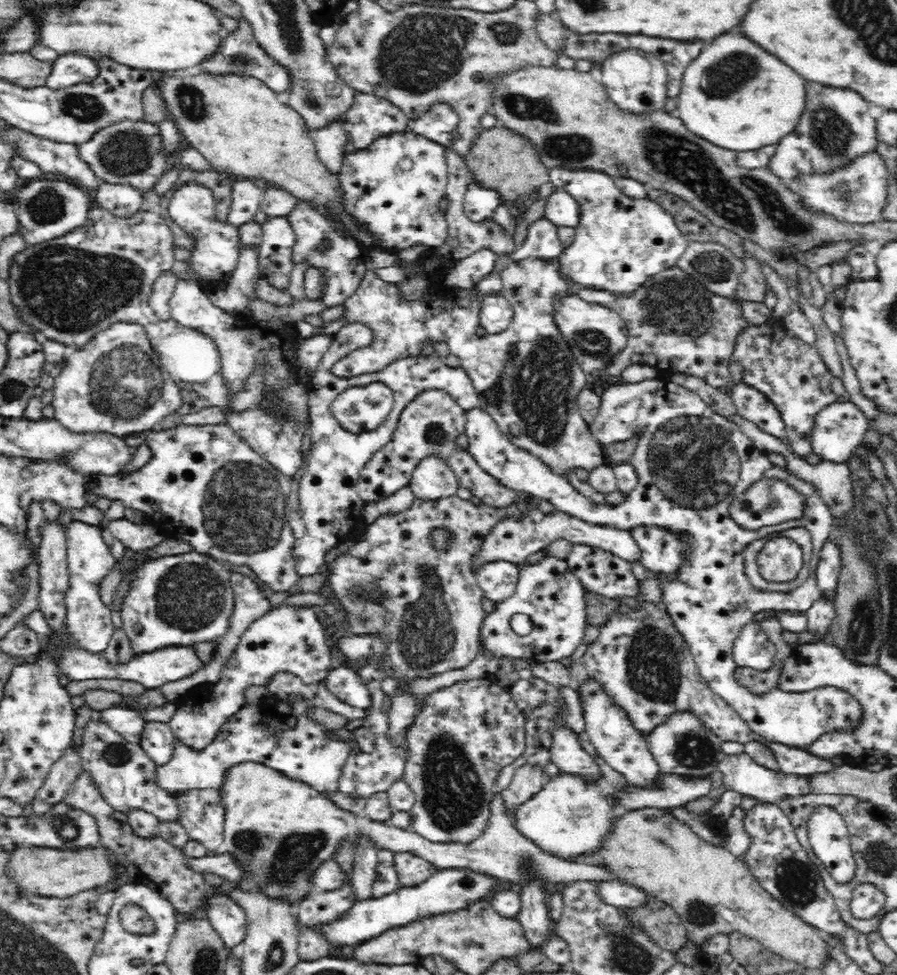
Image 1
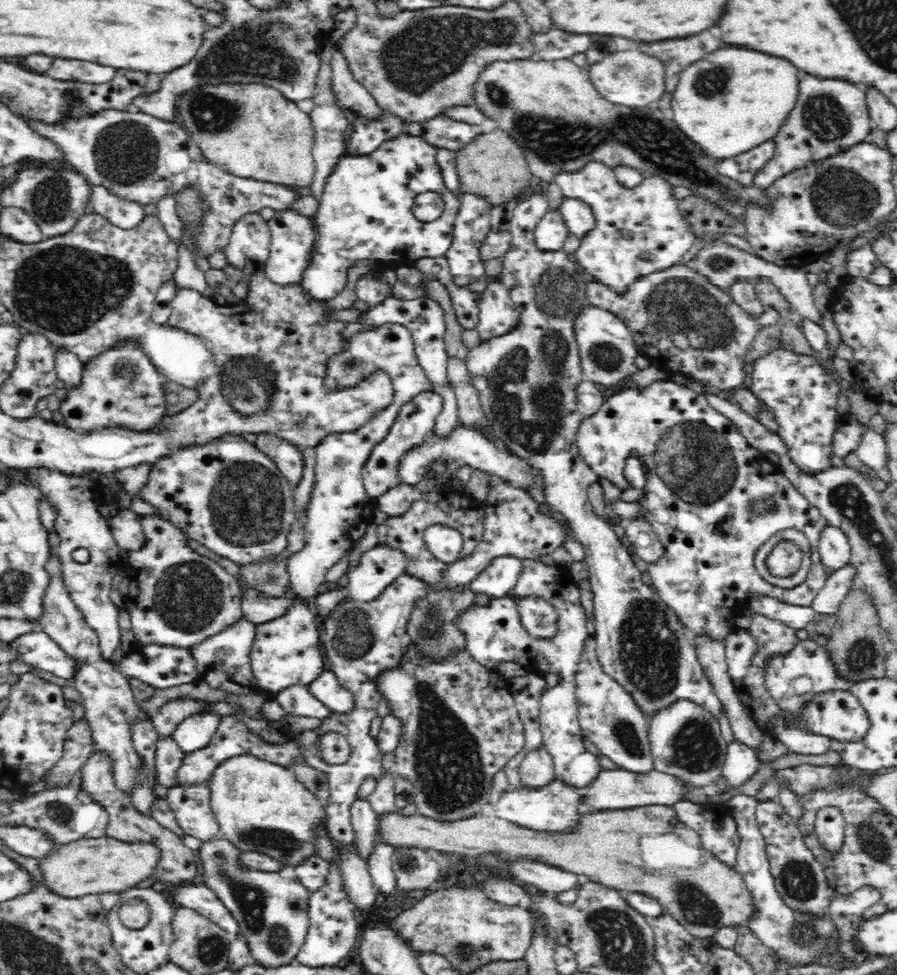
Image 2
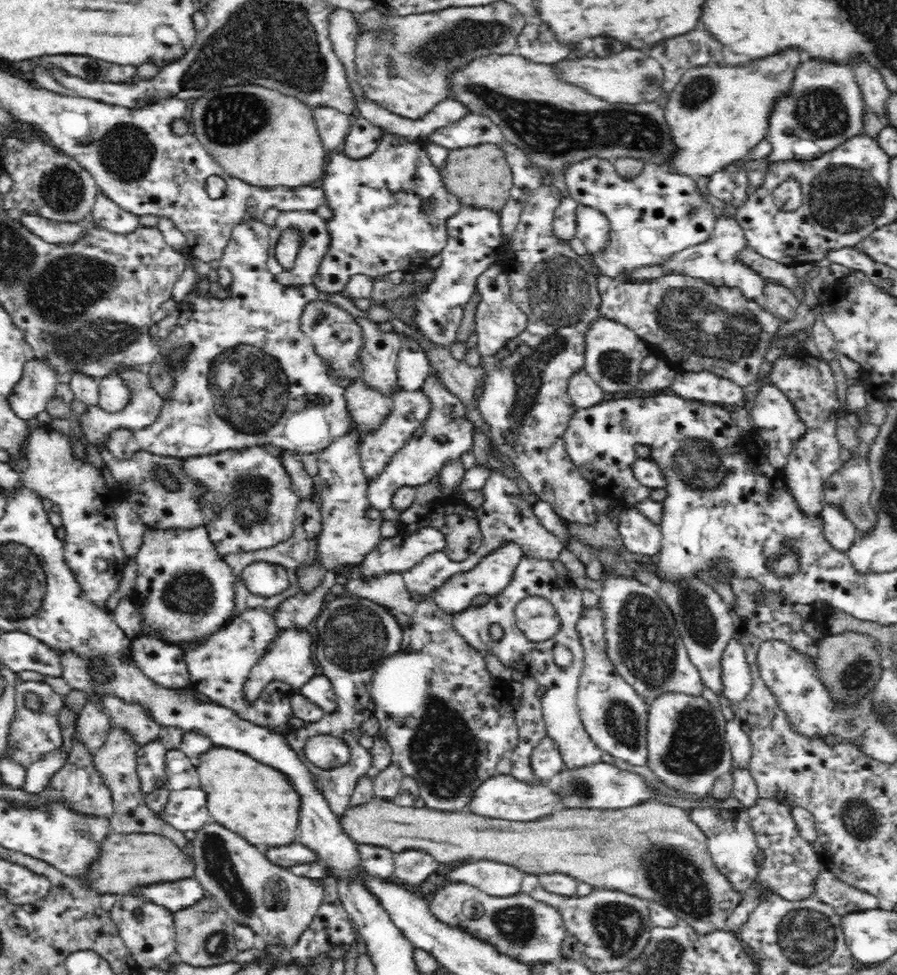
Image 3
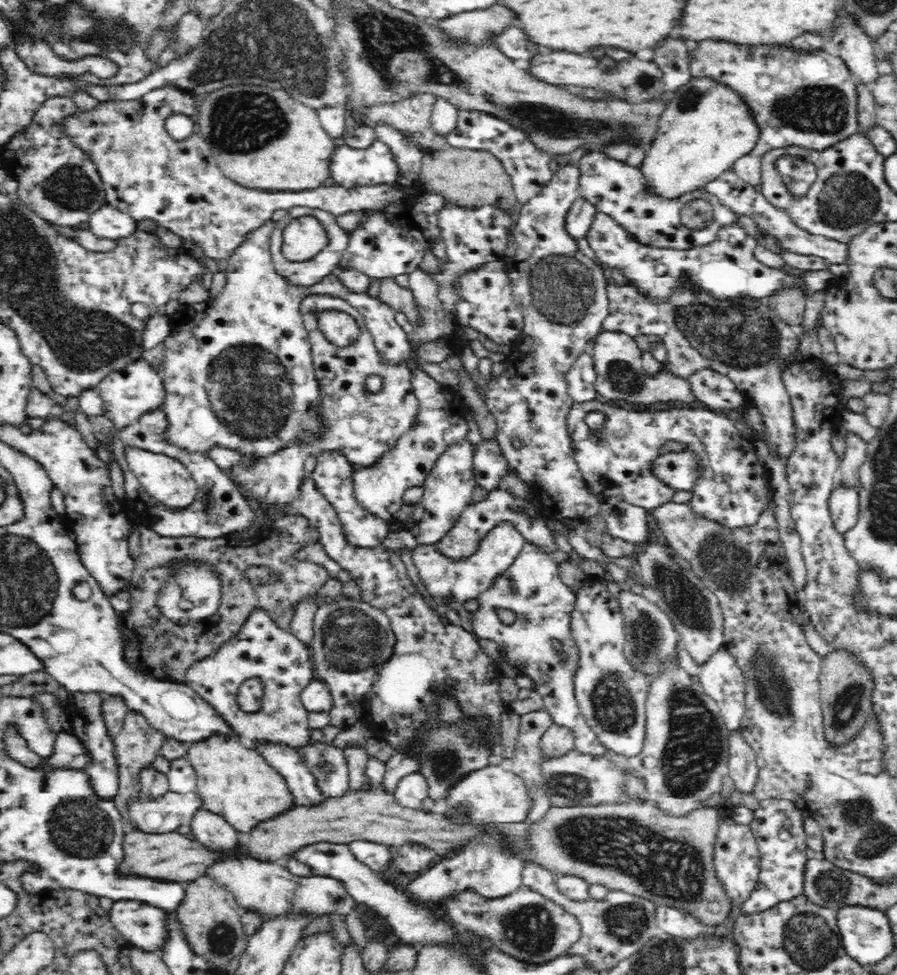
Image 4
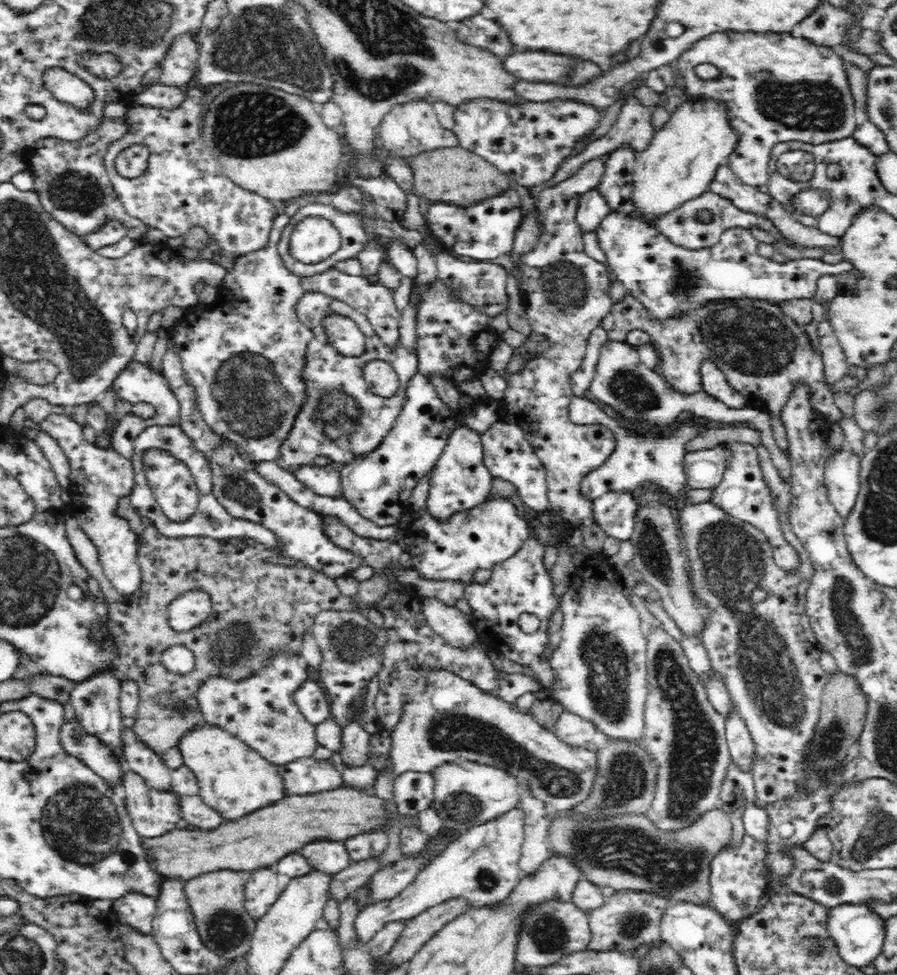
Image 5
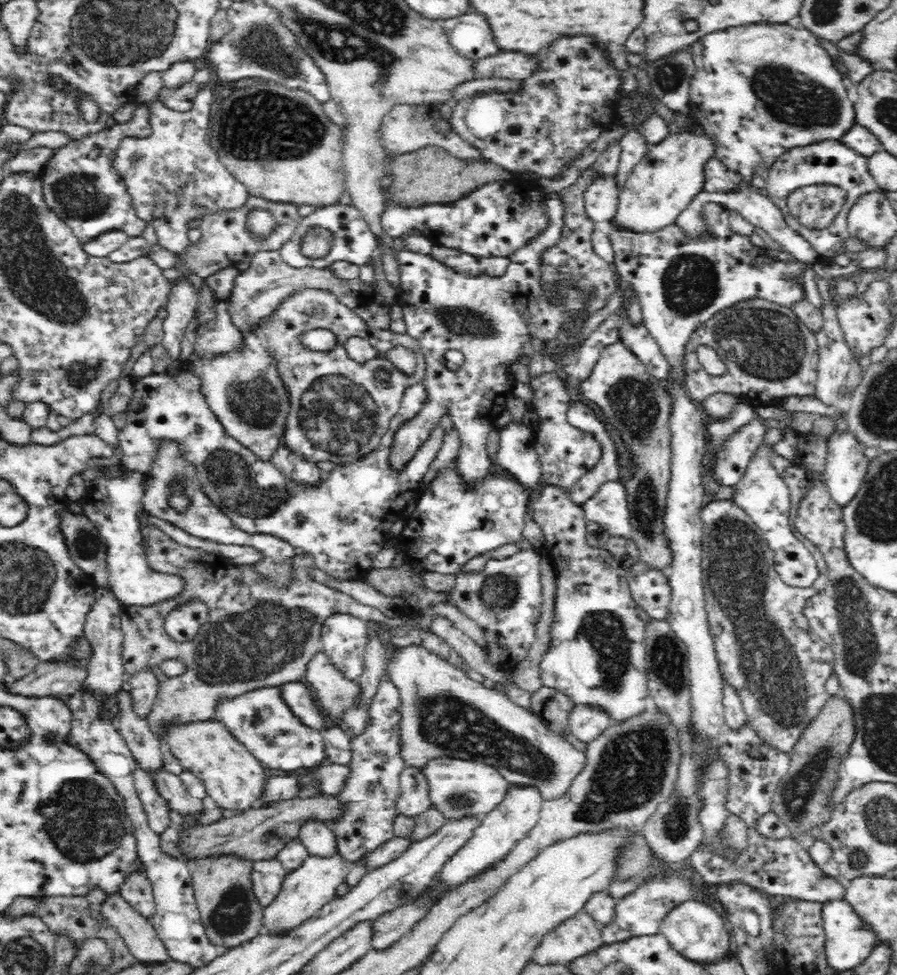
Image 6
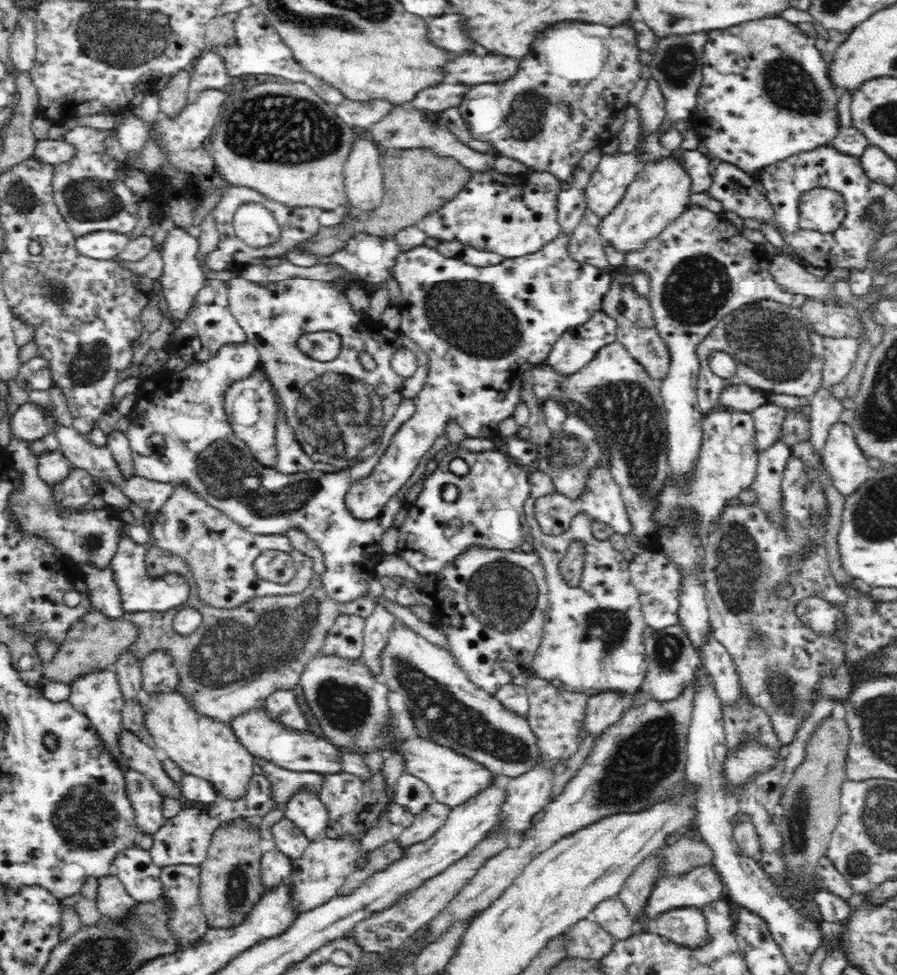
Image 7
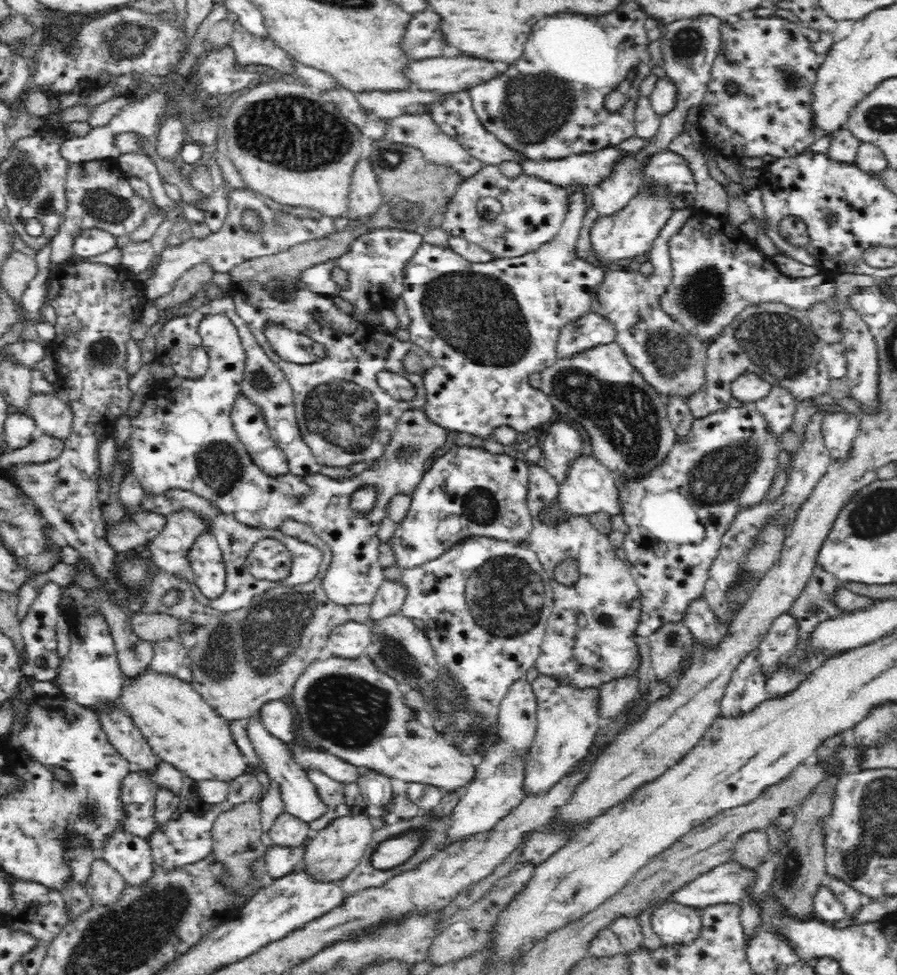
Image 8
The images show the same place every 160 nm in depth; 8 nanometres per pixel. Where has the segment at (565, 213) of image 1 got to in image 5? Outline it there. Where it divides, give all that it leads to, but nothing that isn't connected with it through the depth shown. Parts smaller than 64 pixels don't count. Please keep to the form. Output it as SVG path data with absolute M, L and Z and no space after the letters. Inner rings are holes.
M622 211L607 214L594 231L610 270L624 284L628 294L660 323L677 320L708 304L736 298L754 298L775 305L794 299L811 299L816 294L816 281L820 277L827 274L839 276L854 270L854 263L848 259L836 264L814 258L775 262L758 253L757 240L750 229L742 227L726 227L718 245L701 250L677 246L656 225Z

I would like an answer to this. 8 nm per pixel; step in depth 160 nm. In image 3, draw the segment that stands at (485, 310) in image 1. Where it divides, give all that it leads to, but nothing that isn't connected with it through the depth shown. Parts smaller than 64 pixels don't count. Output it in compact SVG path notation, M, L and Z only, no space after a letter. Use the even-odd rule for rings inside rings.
M492 263L488 270L478 276L475 291L480 296L480 300L476 304L476 312L474 312L475 331L476 336L478 336L478 354L480 354L481 358L484 356L496 356L500 350L505 348L508 340L516 338L518 334L526 330L527 316L510 299L511 288L508 283L508 276L497 263Z

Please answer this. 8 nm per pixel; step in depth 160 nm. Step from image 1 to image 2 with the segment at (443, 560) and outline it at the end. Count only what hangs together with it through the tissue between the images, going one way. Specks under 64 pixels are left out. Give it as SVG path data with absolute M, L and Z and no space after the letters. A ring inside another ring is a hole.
M446 488L442 492L422 495L412 503L412 507L408 508L405 514L388 517L382 525L378 526L377 540L378 543L388 543L390 547L408 553L410 562L408 562L406 573L414 575L432 586L440 580L439 576L442 571L447 569L448 564L438 560L426 548L423 541L423 532L426 528L440 524L462 535L463 547L459 555L459 558L462 559L474 552L480 544L485 531L485 520L485 513L479 502ZM466 585L456 589L447 589L429 595L424 601L418 601L406 624L406 641L416 643L418 649L432 657L444 658L452 649L464 649L463 634L453 625L454 617L466 607L474 605L475 594L466 589Z

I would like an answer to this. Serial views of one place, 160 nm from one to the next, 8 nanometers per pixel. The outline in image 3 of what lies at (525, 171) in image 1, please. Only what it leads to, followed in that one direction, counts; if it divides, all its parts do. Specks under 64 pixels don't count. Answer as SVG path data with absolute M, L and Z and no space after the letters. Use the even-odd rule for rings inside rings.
M495 144L450 150L446 162L437 167L444 188L458 197L460 204L499 212L506 206L513 176L504 153Z

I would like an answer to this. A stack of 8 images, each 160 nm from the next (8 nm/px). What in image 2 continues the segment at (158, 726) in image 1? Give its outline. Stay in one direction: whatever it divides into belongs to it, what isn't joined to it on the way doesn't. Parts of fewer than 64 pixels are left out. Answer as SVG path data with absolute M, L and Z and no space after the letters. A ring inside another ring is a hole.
M160 736L156 748L157 782L160 786L168 789L178 786L178 770L184 764L184 754L174 739Z

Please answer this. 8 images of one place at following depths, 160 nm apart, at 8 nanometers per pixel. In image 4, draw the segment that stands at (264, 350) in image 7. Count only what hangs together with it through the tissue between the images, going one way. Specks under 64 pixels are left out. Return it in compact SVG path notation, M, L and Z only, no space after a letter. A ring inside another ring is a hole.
M315 294L303 297L300 310L306 330L308 331L308 341L310 341L310 350L315 372L315 381L318 383L319 390L319 400L317 406L315 406L314 415L309 418L312 418L314 421L316 419L319 419L319 424L321 424L319 428L321 428L321 431L318 434L298 434L299 437L292 439L292 442L290 442L288 446L282 447L281 450L274 452L270 457L257 459L254 466L244 466L243 464L242 466L233 466L232 468L230 468L230 470L227 471L228 475L234 482L241 482L241 484L245 486L247 490L253 492L254 497L256 497L256 501L258 501L259 504L265 504L265 508L270 508L270 506L278 506L278 504L281 504L281 506L289 506L289 508L295 507L296 502L298 501L298 496L300 496L301 494L302 484L304 483L305 478L308 477L307 473L305 472L305 461L307 459L310 459L311 457L320 456L320 454L322 453L340 453L342 454L342 457L346 457L346 461L348 461L348 463L352 464L354 467L370 466L370 464L374 464L374 462L376 462L376 460L378 460L378 458L380 458L380 456L382 456L384 452L390 450L391 446L394 446L398 435L401 435L413 423L413 418L415 412L417 411L417 400L415 400L413 389L411 388L411 370L410 367L408 367L407 360L399 363L386 363L386 361L384 361L384 357L380 356L380 352L378 352L378 349L374 344L372 333L368 330L368 327L366 325L366 319L362 316L362 314L360 314L360 311L356 307L353 307L348 301L342 300L338 297L325 294ZM319 310L338 310L352 315L354 319L356 319L356 322L358 323L358 328L360 329L360 336L358 336L358 340L356 340L356 342L354 342L352 346L346 346L346 348L336 348L336 346L332 346L332 344L330 344L330 342L326 340L326 336L324 336L322 330L318 328L317 318L315 314ZM376 373L382 375L382 377L386 379L386 384L384 384L384 388L382 388L382 391L380 393L371 393L367 389L365 378L369 374Z

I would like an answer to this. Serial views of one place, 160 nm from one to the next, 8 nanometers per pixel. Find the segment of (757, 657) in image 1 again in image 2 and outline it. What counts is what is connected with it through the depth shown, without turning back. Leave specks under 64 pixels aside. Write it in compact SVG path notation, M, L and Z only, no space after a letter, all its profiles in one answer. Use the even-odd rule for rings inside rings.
M740 628L732 630L724 639L729 675L738 686L748 676L751 658L755 651L755 640L746 629Z

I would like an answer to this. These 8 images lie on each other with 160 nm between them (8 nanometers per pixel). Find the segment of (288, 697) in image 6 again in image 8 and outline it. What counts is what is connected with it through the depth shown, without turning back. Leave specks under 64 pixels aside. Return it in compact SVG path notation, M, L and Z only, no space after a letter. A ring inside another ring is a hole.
M282 699L273 700L259 710L264 729L278 740L291 743L294 739L293 714L290 707Z

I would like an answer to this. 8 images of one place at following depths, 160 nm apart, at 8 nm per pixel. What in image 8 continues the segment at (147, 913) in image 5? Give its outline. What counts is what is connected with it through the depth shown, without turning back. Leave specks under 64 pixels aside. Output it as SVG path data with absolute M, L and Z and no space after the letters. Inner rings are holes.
M122 828L107 834L100 850L126 883L143 883L153 873L153 856L148 839Z

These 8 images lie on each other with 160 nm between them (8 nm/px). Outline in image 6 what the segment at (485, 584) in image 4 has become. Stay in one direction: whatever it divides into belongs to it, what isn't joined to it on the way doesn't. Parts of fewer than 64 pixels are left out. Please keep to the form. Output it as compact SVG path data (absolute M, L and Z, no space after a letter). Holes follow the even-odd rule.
M453 462L452 466L438 470L436 478L414 498L415 505L405 515L406 528L397 537L398 551L406 554L406 563L418 572L454 575L480 553L496 550L504 544L512 544L523 538L522 531L525 528L526 509L530 498L526 492L527 488L508 474L488 474L480 482L468 484Z

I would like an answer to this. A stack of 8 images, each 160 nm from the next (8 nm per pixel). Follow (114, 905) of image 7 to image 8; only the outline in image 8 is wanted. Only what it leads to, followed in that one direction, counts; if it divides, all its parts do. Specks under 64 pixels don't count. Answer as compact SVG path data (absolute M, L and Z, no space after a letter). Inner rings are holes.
M94 859L90 864L90 874L85 887L92 902L108 904L114 902L126 884L124 877L106 860Z

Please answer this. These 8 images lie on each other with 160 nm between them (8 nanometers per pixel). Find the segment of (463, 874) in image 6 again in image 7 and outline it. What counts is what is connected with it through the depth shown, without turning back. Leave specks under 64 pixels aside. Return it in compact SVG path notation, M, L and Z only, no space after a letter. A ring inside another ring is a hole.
M536 674L527 677L524 688L530 701L530 712L526 719L534 733L538 754L537 761L530 770L509 778L505 784L506 802L502 804L504 814L495 828L506 829L508 833L526 832L532 826L533 816L543 810L549 802L556 768L560 770L562 762L576 754L582 740L589 736L586 729L586 706L589 700L587 694L559 689Z

